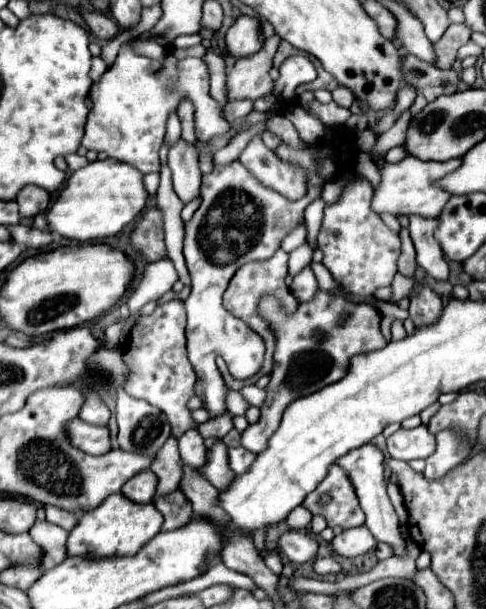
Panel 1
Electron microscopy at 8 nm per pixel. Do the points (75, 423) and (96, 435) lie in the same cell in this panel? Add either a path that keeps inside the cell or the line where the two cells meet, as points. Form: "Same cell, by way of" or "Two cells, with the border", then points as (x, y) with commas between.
Same cell, by way of (86, 430)

